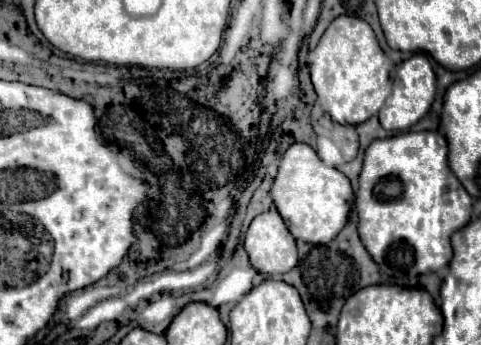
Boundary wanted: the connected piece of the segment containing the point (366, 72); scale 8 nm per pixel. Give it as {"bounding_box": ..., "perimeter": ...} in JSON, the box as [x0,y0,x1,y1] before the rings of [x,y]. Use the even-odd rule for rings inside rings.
{"bounding_box":[307,16,393,126],"perimeter":[[[337,16],[325,30],[317,48],[309,54],[307,66],[317,92],[317,102],[323,112],[339,124],[345,122],[355,126],[367,122],[379,112],[391,92],[389,68],[393,68],[393,62],[381,50],[373,28],[357,16]]]}

